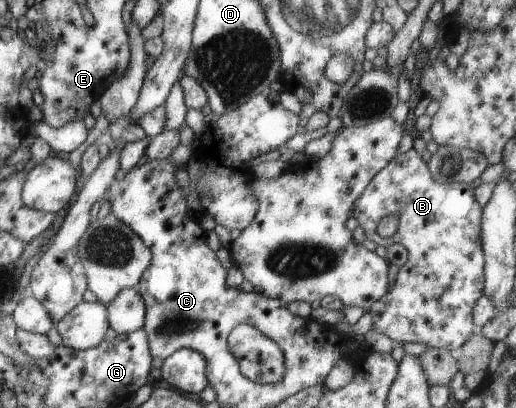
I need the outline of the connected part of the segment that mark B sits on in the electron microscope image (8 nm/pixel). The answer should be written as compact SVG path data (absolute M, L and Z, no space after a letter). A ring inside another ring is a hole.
M412 148L403 154L397 153L383 170L375 174L363 194L355 201L353 216L358 226L365 231L367 239L384 247L398 242L407 248L409 254L407 262L399 268L393 288L371 306L369 312L376 332L403 345L407 342L421 342L429 348L457 353L460 346L476 331L472 314L475 302L484 295L485 255L481 236L483 207L477 202L473 190L471 184L467 183L433 182L427 163ZM389 214L397 214L399 218L397 232L390 238L381 237L377 233L377 225Z

